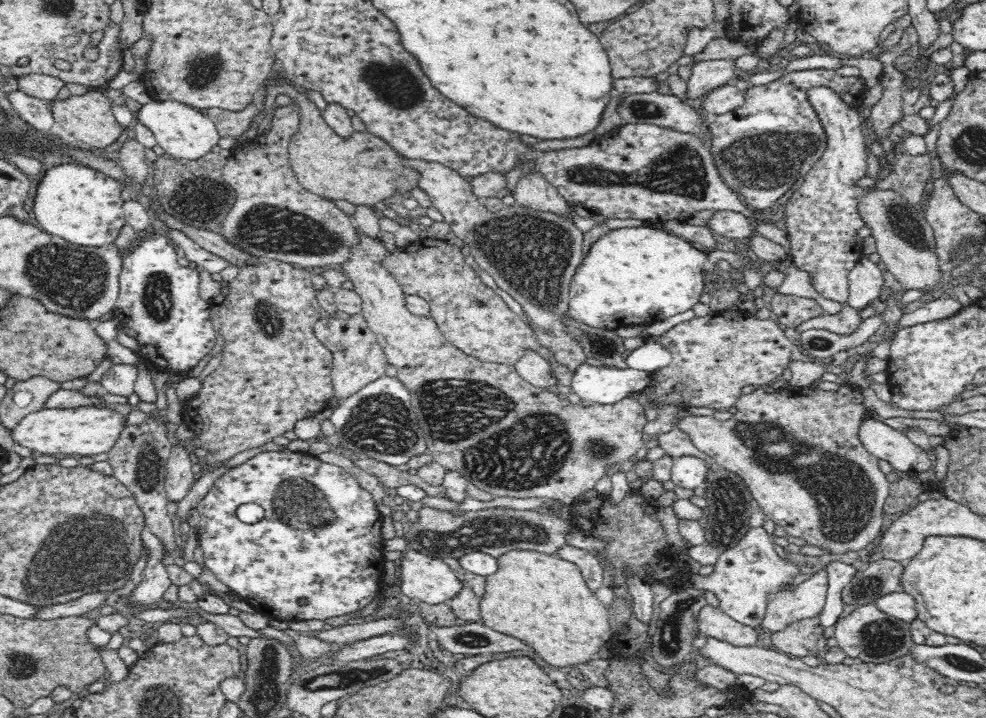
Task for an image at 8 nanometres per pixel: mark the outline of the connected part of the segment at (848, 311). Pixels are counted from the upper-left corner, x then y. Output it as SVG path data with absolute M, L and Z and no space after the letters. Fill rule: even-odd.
M844 302L842 310L837 314L830 316L824 313L814 316L810 320L802 322L795 330L800 334L806 330L828 330L839 336L850 336L858 330L862 321L859 311Z

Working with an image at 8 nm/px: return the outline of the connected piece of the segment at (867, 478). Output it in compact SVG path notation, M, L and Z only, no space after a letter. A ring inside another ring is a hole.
M841 385L838 392L825 391L818 389L816 386L806 388L791 388L788 386L784 389L774 390L768 387L756 388L756 394L744 394L744 402L740 402L740 406L731 408L731 417L726 420L721 421L720 419L714 418L712 415L688 415L681 418L675 426L678 427L678 429L682 429L682 431L686 431L686 433L690 435L694 446L696 446L701 453L712 458L717 466L723 467L740 476L751 492L756 508L761 509L766 518L771 519L772 522L778 526L785 528L788 535L802 538L807 544L818 546L818 548L821 548L824 552L838 554L839 556L848 554L852 557L856 551L866 548L880 531L882 518L884 518L884 502L886 502L891 488L891 483L888 482L886 474L882 472L878 465L879 458L864 448L860 440L860 435L858 435L860 424L869 416L868 411L864 408L864 404L862 403L863 396L860 390L861 388L856 385L851 385L850 387Z

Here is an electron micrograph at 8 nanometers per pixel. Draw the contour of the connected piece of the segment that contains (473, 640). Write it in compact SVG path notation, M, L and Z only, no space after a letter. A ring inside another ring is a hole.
M466 623L458 626L433 626L433 624L427 624L429 633L432 637L435 637L439 642L439 646L444 650L448 650L452 654L461 654L463 657L487 655L496 653L512 652L512 650L524 650L526 644L522 644L520 640L512 638L506 634L496 632L493 628L480 623Z

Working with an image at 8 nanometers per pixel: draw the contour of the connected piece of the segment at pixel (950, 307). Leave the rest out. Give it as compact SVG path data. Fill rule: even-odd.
M928 299L923 306L917 307L913 312L903 313L898 326L907 328L923 322L942 320L954 316L958 310L962 310L962 305L954 299Z

